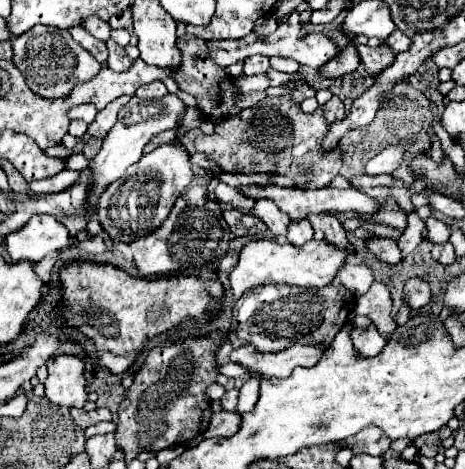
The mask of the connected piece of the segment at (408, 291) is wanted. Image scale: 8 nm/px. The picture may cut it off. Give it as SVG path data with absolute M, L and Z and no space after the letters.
M413 278L413 280L407 280L405 282L405 292L403 292L403 300L409 308L417 310L417 308L423 308L429 300L431 300L431 292L429 292L429 284L419 280L419 278Z

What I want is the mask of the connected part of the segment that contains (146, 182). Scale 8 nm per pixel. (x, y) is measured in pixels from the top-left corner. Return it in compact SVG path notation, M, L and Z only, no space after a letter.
M171 144L159 146L149 154L143 154L139 162L127 168L125 176L115 180L99 196L99 210L95 212L99 224L113 242L133 242L151 234L169 216L175 200L185 192L193 180L191 162L185 150L177 150Z

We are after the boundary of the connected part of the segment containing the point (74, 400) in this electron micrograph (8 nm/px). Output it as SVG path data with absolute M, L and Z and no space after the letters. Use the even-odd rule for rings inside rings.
M61 354L47 362L49 376L45 380L45 396L55 406L83 408L85 376L83 362L77 356Z

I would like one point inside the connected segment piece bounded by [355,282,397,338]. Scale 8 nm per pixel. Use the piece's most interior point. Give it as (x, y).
(376, 303)

